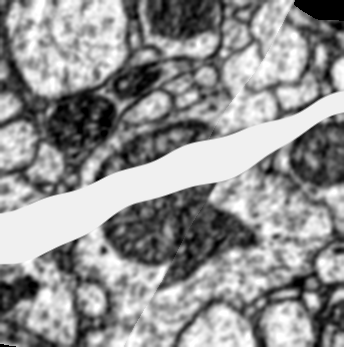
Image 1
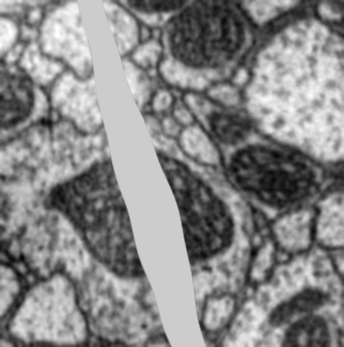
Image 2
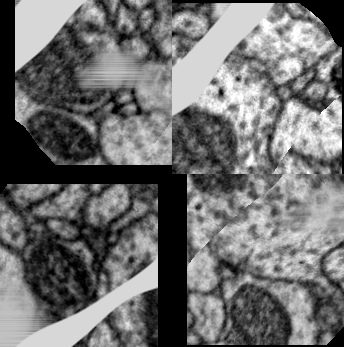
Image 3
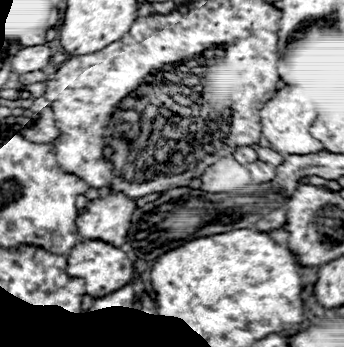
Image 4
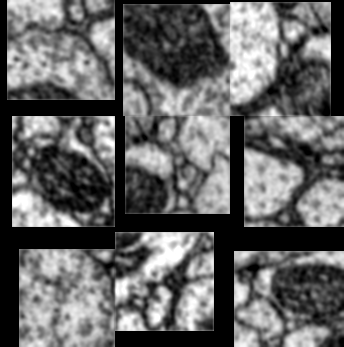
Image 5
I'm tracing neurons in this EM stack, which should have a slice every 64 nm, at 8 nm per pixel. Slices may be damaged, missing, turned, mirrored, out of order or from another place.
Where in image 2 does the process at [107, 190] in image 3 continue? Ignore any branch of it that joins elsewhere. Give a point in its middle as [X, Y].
[265, 258]

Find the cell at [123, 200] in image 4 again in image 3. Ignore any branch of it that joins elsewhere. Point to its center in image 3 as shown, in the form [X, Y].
[66, 202]

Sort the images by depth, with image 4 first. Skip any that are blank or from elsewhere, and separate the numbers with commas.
4, 1, 2, 5, 3

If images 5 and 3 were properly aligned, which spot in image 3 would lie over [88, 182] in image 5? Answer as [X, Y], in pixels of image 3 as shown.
[72, 282]

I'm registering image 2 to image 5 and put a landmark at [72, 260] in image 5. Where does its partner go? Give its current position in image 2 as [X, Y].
[20, 247]

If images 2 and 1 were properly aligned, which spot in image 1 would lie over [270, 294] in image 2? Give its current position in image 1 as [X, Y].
[42, 268]

